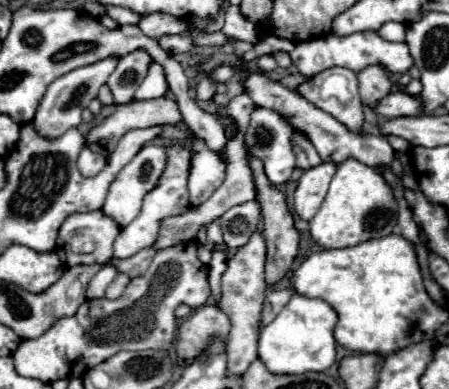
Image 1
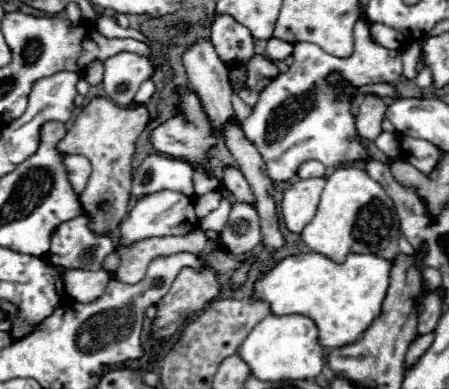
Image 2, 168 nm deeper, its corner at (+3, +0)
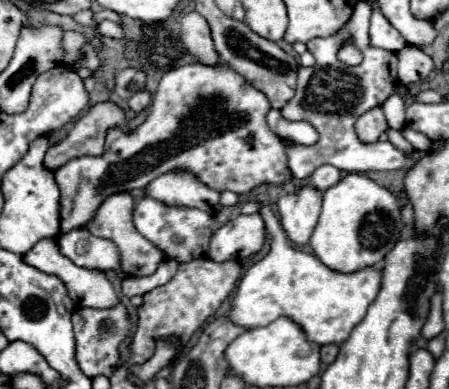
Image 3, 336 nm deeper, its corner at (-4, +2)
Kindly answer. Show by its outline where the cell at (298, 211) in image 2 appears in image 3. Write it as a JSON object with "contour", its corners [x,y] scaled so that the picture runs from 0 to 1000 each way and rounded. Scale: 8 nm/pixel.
{"contour":[[[677,478],[659,499],[641,499],[619,514],[624,576],[650,627],[677,632],[690,622],[695,591],[704,586],[713,555],[713,535],[717,494],[690,478]]]}

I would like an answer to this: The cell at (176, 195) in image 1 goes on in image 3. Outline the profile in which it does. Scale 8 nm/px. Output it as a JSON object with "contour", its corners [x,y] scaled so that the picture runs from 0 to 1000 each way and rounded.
{"contour":[[[321,504],[312,524],[298,535],[298,581],[374,668],[423,674],[437,663],[454,663],[463,653],[463,622],[472,612],[472,555],[463,545],[437,535],[370,530],[356,514],[339,514],[334,504]]]}

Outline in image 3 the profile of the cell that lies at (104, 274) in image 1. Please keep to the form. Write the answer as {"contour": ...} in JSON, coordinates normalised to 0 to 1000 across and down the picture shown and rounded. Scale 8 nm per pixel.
{"contour":[[[89,617],[71,643],[62,643],[53,653],[53,674],[71,679],[71,689],[80,689],[89,699],[107,699],[116,710],[129,710],[143,725],[143,735],[151,746],[151,761],[160,766],[169,792],[187,792],[187,787],[200,787],[200,792],[249,792],[249,787],[258,787],[267,776],[254,735],[245,730],[245,720],[236,715],[232,699],[169,684],[160,668],[151,668],[134,648],[125,617]]]}

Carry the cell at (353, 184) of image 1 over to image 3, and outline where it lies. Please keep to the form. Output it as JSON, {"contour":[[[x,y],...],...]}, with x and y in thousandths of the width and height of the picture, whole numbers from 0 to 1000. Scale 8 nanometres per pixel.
{"contour":[[[771,447],[717,509],[713,566],[699,586],[690,632],[704,663],[748,699],[797,699],[855,668],[869,638],[891,617],[900,571],[882,504],[806,447]]]}

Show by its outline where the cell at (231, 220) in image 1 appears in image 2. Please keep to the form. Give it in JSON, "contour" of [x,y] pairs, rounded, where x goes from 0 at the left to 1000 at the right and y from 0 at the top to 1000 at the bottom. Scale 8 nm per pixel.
{"contour":[[[519,519],[510,566],[488,607],[514,653],[559,648],[581,622],[572,540],[550,519]]]}

